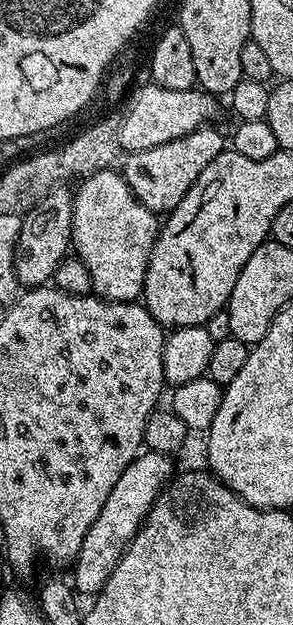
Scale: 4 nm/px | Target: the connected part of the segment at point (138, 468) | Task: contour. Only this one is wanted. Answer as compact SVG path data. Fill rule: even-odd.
M143 451L133 459L133 463L129 463L129 467L125 467L125 471L121 471L121 479L117 479L113 491L109 491L109 499L105 499L101 515L93 519L93 527L89 527L85 543L81 543L81 551L77 551L75 556L73 585L80 594L98 595L105 583L109 583L109 575L117 571L117 563L121 563L129 543L143 526L143 520L159 497L160 491L171 480L171 461L168 454Z

